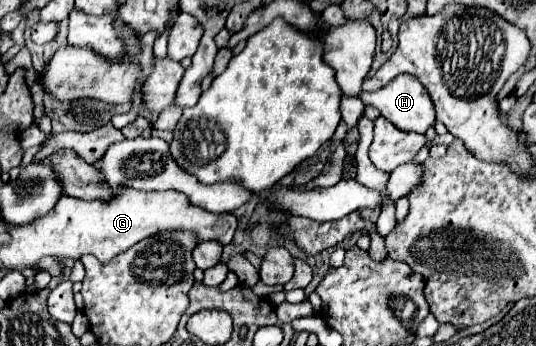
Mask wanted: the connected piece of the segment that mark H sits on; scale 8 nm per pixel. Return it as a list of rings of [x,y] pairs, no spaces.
[[[397,76],[385,88],[381,88],[377,92],[363,92],[359,98],[363,100],[363,104],[371,104],[371,106],[379,108],[379,112],[399,130],[425,134],[427,128],[431,128],[435,124],[435,108],[433,108],[431,98],[429,98],[427,90],[423,88],[423,84],[419,84],[411,76]]]

